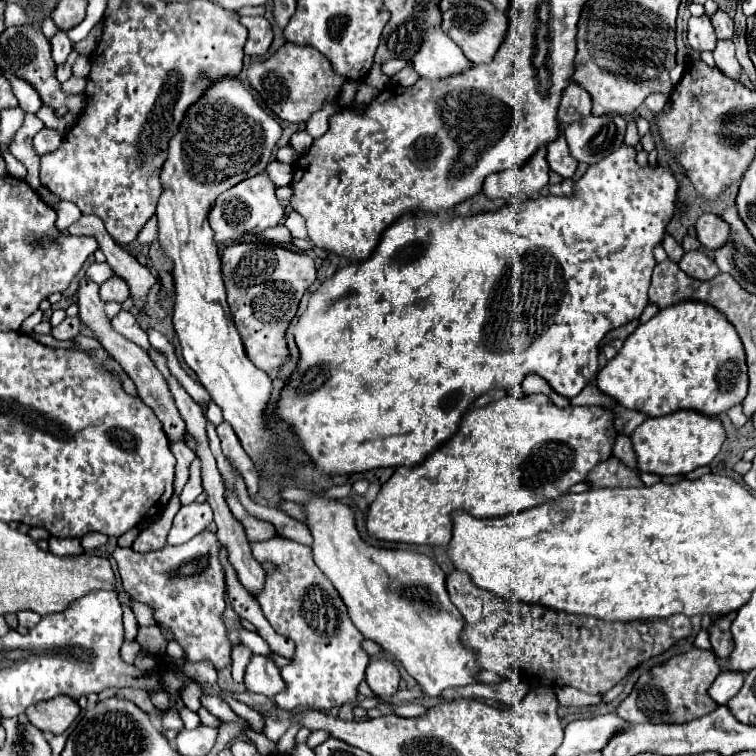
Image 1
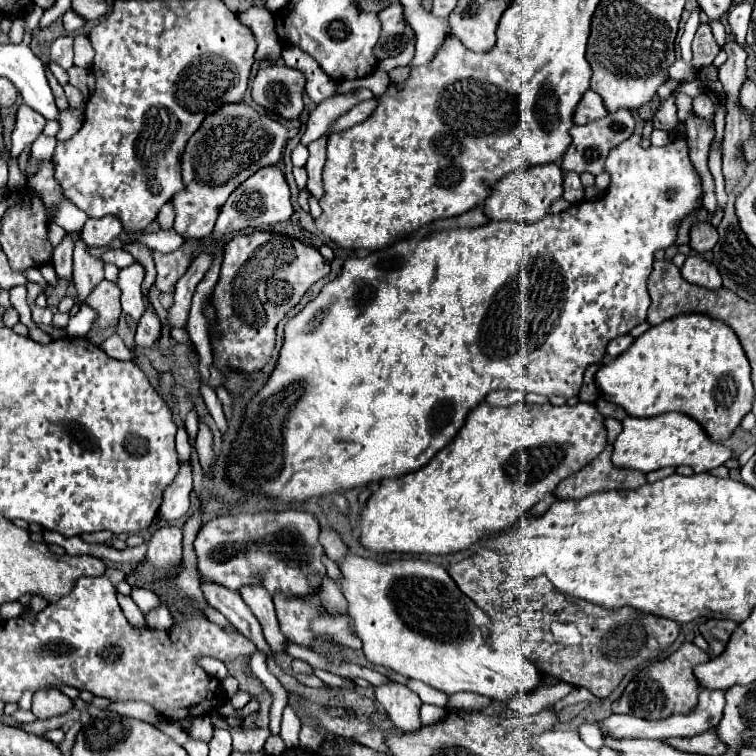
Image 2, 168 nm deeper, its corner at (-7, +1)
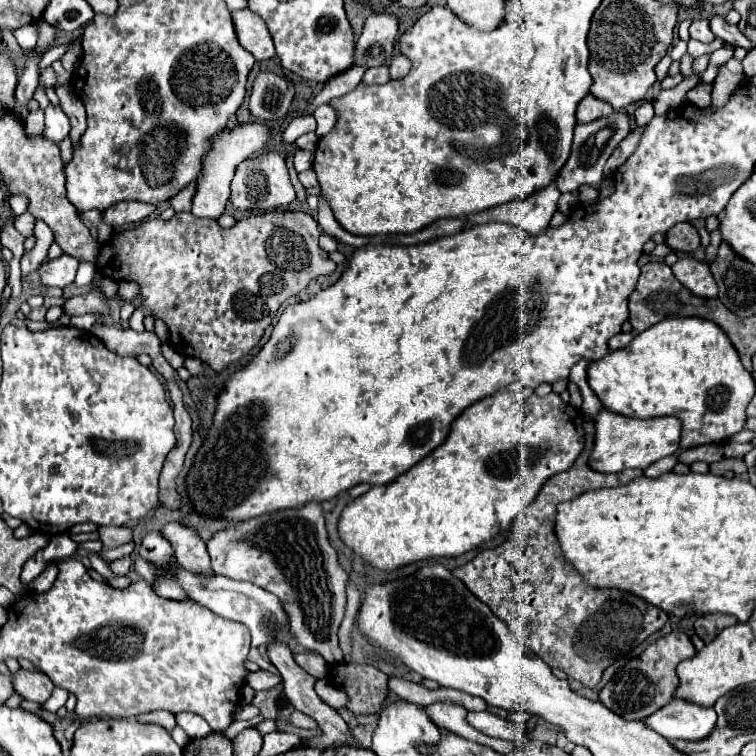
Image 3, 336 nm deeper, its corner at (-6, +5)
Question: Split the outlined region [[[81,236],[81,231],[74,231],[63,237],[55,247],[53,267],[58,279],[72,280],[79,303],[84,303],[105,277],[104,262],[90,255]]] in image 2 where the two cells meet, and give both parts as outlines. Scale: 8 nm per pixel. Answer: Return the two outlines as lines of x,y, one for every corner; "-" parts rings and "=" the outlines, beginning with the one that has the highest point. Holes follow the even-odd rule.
81,231
68,232
54,250
53,267
58,279
72,280
74,261
73,250
77,239
82,236
=
81,237
75,243
73,261
72,283
77,288
79,303
84,303
93,289
105,280
104,262
90,255

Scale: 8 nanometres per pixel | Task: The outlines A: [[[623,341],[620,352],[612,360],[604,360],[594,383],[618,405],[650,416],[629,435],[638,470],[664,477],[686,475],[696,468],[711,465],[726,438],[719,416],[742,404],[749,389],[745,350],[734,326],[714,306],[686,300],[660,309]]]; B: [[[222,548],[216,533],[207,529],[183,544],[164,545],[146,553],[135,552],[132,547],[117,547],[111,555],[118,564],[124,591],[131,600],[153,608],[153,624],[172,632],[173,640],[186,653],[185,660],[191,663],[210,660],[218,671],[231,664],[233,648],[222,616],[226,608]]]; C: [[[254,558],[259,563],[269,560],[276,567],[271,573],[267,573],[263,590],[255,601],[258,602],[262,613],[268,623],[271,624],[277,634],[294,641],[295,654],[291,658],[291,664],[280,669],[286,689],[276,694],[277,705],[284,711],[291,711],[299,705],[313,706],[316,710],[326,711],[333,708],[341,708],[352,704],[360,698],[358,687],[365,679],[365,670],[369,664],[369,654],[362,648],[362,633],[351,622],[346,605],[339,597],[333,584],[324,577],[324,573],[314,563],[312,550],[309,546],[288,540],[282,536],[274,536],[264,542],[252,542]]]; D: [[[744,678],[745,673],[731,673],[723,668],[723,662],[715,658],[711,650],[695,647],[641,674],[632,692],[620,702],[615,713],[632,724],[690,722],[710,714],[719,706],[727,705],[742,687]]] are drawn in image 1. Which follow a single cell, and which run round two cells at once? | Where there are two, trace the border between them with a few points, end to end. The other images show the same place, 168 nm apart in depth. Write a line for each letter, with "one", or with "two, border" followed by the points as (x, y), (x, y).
A: two, border (650, 417), (683, 409), (692, 409), (706, 416), (718, 417)
B: one
C: one
D: two, border (722, 667), (706, 690), (710, 699), (717, 706)

